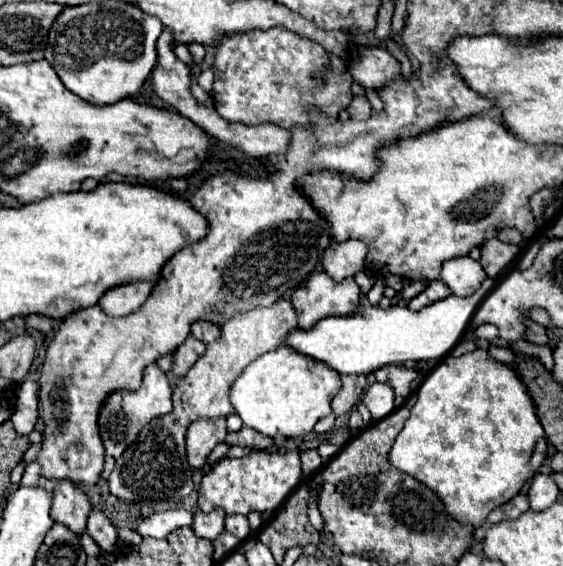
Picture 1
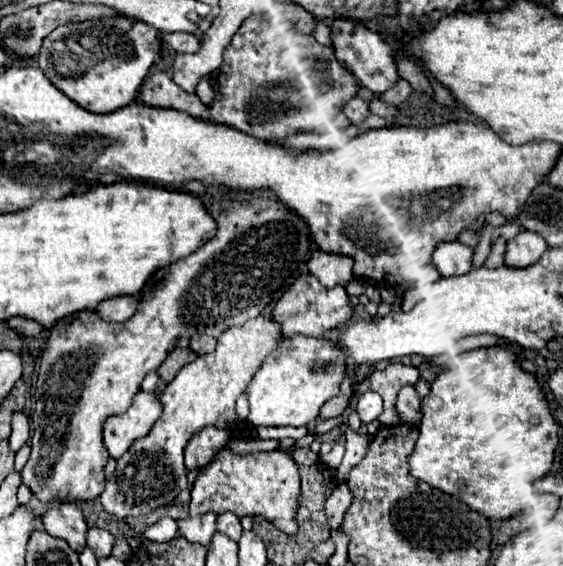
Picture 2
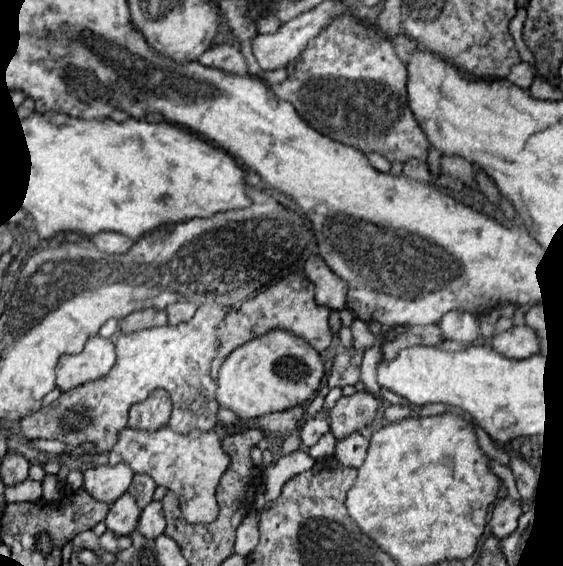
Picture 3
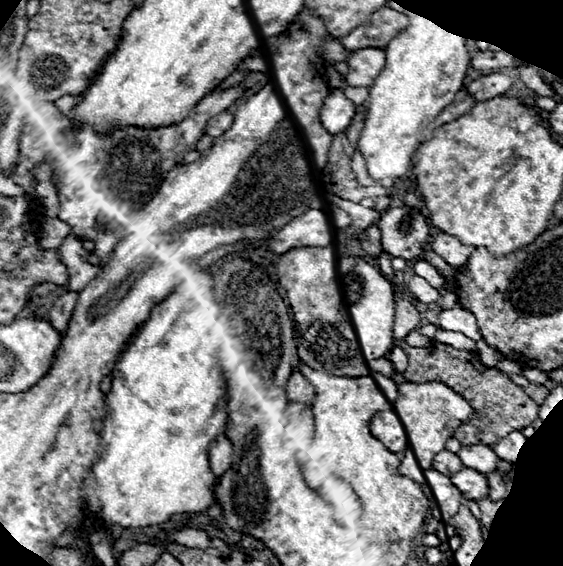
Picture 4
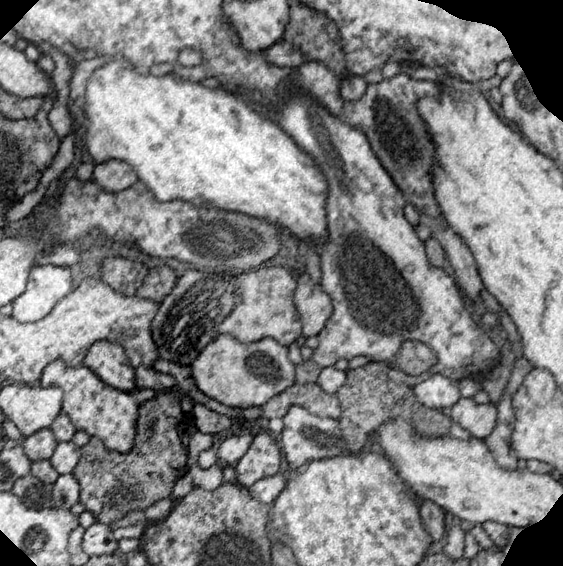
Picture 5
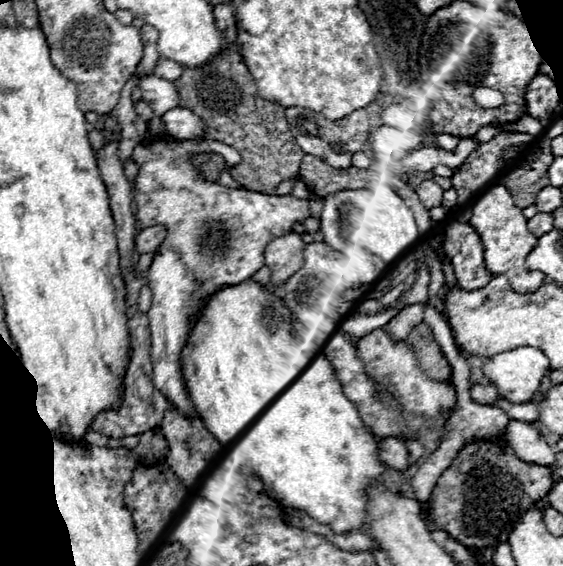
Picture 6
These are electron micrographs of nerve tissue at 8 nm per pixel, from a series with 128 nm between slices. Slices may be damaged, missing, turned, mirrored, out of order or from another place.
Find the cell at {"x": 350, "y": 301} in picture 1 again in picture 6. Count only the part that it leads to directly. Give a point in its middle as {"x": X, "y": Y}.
{"x": 347, "y": 291}

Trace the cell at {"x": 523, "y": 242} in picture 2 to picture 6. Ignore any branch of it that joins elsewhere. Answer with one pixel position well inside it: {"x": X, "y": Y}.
{"x": 162, "y": 94}

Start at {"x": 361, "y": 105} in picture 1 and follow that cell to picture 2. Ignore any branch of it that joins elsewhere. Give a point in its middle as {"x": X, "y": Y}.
{"x": 357, "y": 111}

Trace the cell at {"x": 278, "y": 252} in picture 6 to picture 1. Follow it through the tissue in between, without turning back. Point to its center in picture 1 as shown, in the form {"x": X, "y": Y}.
{"x": 343, "y": 260}

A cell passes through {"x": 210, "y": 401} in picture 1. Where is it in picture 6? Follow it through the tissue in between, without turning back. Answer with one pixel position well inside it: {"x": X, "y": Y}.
{"x": 486, "y": 322}

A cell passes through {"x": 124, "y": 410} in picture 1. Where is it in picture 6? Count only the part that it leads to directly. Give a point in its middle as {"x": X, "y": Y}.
{"x": 516, "y": 375}

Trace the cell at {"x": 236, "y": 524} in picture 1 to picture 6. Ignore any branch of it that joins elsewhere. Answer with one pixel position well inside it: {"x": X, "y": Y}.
{"x": 543, "y": 221}

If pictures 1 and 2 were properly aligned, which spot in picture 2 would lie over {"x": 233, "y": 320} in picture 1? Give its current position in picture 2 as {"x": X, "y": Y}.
{"x": 229, "y": 318}

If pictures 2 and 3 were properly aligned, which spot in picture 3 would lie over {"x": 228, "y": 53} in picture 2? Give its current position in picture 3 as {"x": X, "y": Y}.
{"x": 315, "y": 44}

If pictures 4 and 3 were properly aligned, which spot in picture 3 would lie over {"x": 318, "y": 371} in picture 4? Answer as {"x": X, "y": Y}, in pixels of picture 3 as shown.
{"x": 194, "y": 335}

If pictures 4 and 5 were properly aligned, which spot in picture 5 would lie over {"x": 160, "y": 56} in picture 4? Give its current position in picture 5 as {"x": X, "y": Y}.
{"x": 519, "y": 196}

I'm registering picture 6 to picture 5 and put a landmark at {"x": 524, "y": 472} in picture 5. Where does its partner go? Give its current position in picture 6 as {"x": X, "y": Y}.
{"x": 135, "y": 19}

